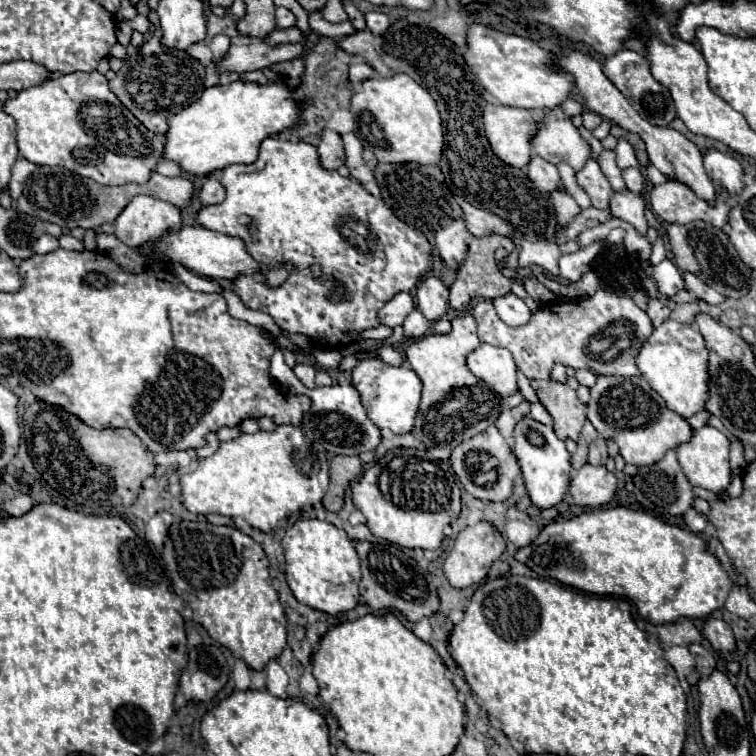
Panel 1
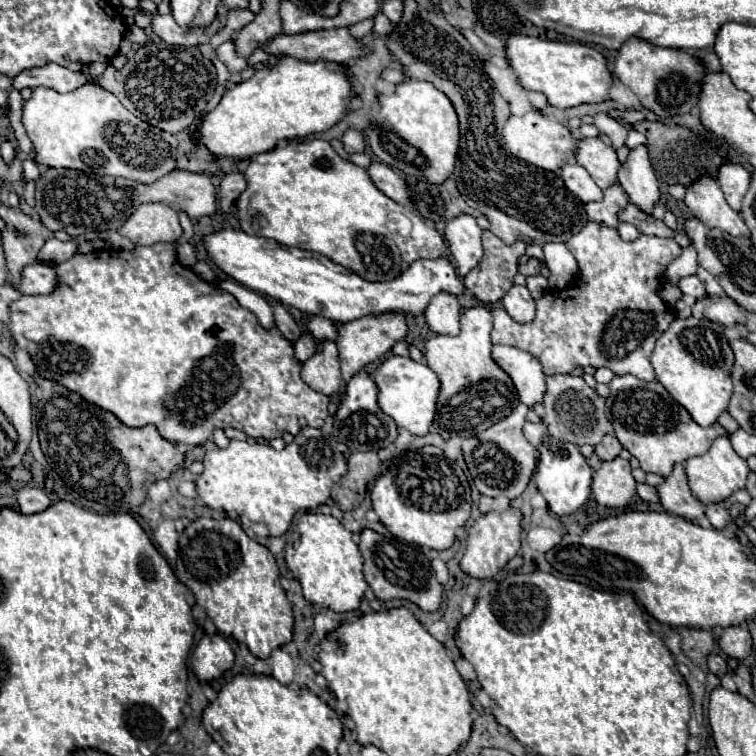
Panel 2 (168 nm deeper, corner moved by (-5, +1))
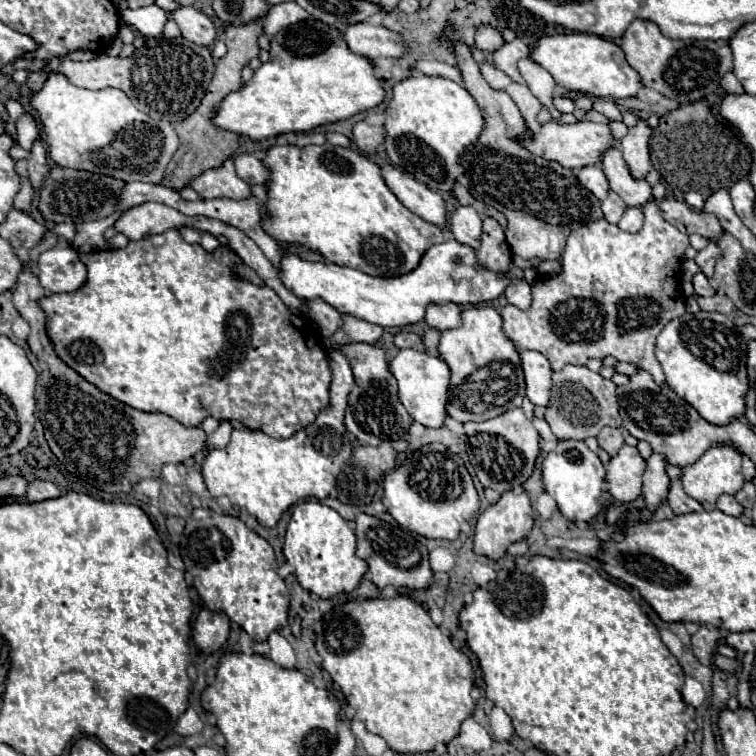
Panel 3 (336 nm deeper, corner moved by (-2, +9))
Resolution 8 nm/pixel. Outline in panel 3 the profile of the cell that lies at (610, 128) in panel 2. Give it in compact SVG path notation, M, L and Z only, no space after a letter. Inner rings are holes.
M599 100L599 102L593 102L593 108L601 114L605 114L607 118L613 118L613 120L621 120L621 112L617 108L615 102L611 100Z

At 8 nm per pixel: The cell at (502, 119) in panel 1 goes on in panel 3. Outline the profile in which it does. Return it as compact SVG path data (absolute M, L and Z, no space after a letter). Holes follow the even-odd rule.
M549 122L541 126L541 132L527 132L527 140L523 142L525 148L531 152L537 152L539 156L545 156L547 160L557 160L559 164L565 164L565 168L577 170L583 166L599 164L601 156L613 148L615 140L611 136L611 128L607 124L595 124L595 122L575 122L575 124L559 124Z

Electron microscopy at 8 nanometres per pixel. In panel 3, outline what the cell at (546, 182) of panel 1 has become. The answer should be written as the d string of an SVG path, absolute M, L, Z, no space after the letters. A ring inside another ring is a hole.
M583 166L575 172L575 176L579 178L579 182L589 188L599 200L605 200L607 198L607 192L609 192L609 182L603 174L603 168L601 166Z

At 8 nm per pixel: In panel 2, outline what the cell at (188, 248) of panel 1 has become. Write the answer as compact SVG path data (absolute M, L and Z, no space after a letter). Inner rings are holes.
M218 230L202 238L202 246L206 250L208 260L218 266L224 274L240 282L242 286L280 300L286 306L294 306L306 314L316 314L328 318L332 322L352 322L366 314L386 312L386 310L402 310L420 314L426 310L430 298L440 290L450 292L454 296L464 294L464 284L458 278L454 266L444 260L416 260L406 272L388 282L368 282L354 274L352 270L332 262L330 258L284 246L276 240L248 236L242 230Z

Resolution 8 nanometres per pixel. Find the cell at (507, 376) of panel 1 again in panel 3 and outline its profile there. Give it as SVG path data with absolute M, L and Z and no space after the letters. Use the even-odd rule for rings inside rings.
M521 350L521 362L527 382L527 398L535 406L547 406L549 404L549 392L551 392L551 364L549 360L533 350Z

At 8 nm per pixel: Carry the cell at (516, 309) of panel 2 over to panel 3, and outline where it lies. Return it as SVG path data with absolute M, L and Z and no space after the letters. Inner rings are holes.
M513 278L509 288L505 290L505 298L509 300L509 304L521 308L521 310L527 310L531 306L531 284L527 280L519 280L519 278Z

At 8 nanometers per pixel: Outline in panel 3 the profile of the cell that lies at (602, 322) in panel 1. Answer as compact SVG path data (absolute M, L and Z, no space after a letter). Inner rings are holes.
M657 198L645 204L645 226L641 232L623 232L619 226L607 224L607 220L589 222L569 234L561 256L561 274L557 278L539 278L533 284L533 304L529 310L519 310L511 304L499 310L505 334L519 350L541 352L553 370L561 370L567 364L585 364L589 358L615 356L619 362L641 366L659 386L665 386L665 374L655 356L655 338L667 322L685 314L685 296L677 268L681 268L687 248L689 236L663 218Z

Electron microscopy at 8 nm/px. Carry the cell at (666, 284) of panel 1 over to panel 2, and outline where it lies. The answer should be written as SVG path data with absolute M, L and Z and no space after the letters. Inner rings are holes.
M684 276L684 278L678 280L676 286L680 288L682 294L688 294L688 296L692 296L692 298L702 298L702 296L706 296L704 286L702 286L702 282L700 282L696 276Z

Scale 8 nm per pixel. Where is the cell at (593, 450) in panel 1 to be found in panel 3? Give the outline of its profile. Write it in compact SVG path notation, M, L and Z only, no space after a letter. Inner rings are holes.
M605 426L605 428L599 432L597 440L599 440L599 446L601 446L605 452L609 452L611 456L615 456L615 454L621 450L621 446L625 444L625 442L623 442L623 430L621 430L621 428L611 428L611 426Z

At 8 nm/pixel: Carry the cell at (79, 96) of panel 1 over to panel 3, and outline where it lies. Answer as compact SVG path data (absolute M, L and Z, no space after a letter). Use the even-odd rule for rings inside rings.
M53 74L45 86L33 96L31 100L33 110L39 116L43 126L45 142L49 144L49 156L55 164L73 170L87 170L103 176L113 176L119 180L139 180L149 184L159 184L165 172L165 166L173 158L175 150L179 148L179 138L173 126L165 120L153 120L145 112L137 110L129 96L123 90L105 88L105 90L85 90L71 84L63 74Z

